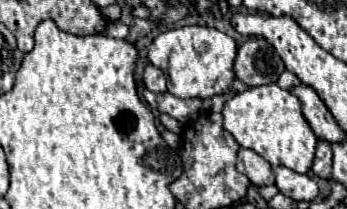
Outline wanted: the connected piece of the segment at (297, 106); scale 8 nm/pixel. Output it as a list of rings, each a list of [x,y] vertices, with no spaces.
[[[276,83],[250,87],[242,93],[236,93],[224,103],[224,129],[248,149],[254,149],[264,157],[272,167],[284,165],[296,173],[308,173],[314,161],[316,137],[302,115],[302,103],[294,93],[280,89]]]

